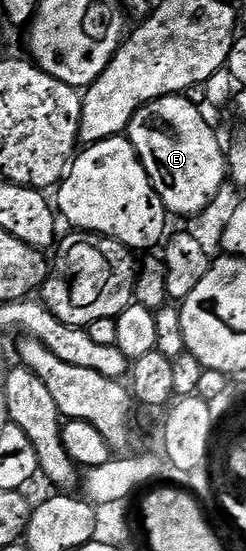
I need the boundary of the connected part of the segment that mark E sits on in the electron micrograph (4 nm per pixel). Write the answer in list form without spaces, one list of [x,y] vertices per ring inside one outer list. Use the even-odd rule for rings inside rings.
[[[181,93],[167,95],[156,99],[153,103],[147,103],[134,117],[128,126],[126,137],[134,145],[158,197],[162,197],[164,208],[173,216],[196,215],[204,211],[212,203],[212,198],[220,191],[220,186],[226,183],[225,148],[216,136],[214,128],[208,124],[205,112],[187,100]]]

